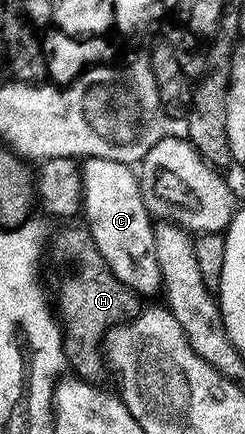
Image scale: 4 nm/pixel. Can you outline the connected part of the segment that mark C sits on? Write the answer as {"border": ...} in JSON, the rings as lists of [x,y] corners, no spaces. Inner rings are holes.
{"border":[[[85,158],[80,180],[84,190],[83,222],[114,277],[135,291],[137,296],[145,297],[155,291],[157,294],[162,284],[154,241],[154,219],[144,204],[137,172],[126,163]]]}

